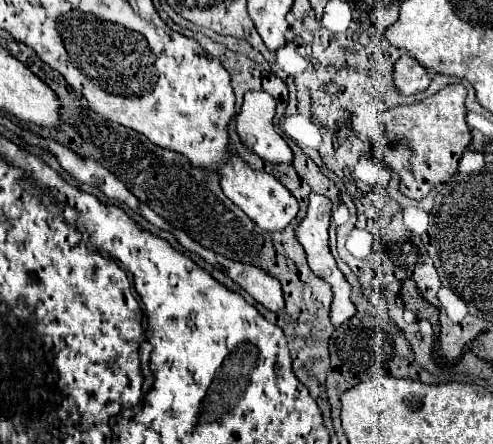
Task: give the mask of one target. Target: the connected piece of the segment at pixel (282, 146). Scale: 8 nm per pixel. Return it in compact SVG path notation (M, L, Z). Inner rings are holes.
M250 91L244 95L244 103L236 115L236 129L244 145L264 161L292 165L292 149L274 129L276 105L278 103L272 95L264 91Z

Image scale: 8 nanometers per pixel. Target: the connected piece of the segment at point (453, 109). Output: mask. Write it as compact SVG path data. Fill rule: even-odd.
M454 83L414 105L400 105L382 113L380 133L372 137L372 153L402 177L400 191L406 197L422 199L438 183L448 181L458 171L458 161L472 143L466 123L466 87Z

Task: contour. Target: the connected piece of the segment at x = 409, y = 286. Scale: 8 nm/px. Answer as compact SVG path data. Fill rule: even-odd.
M408 279L408 281L402 283L400 297L404 299L404 307L406 307L406 309L414 311L414 313L418 315L418 319L428 319L428 321L432 323L432 327L434 327L436 333L440 331L440 325L438 325L438 323L440 323L440 321L438 321L438 313L440 313L440 311L422 297L422 293L420 293L420 289L416 287L414 281Z

